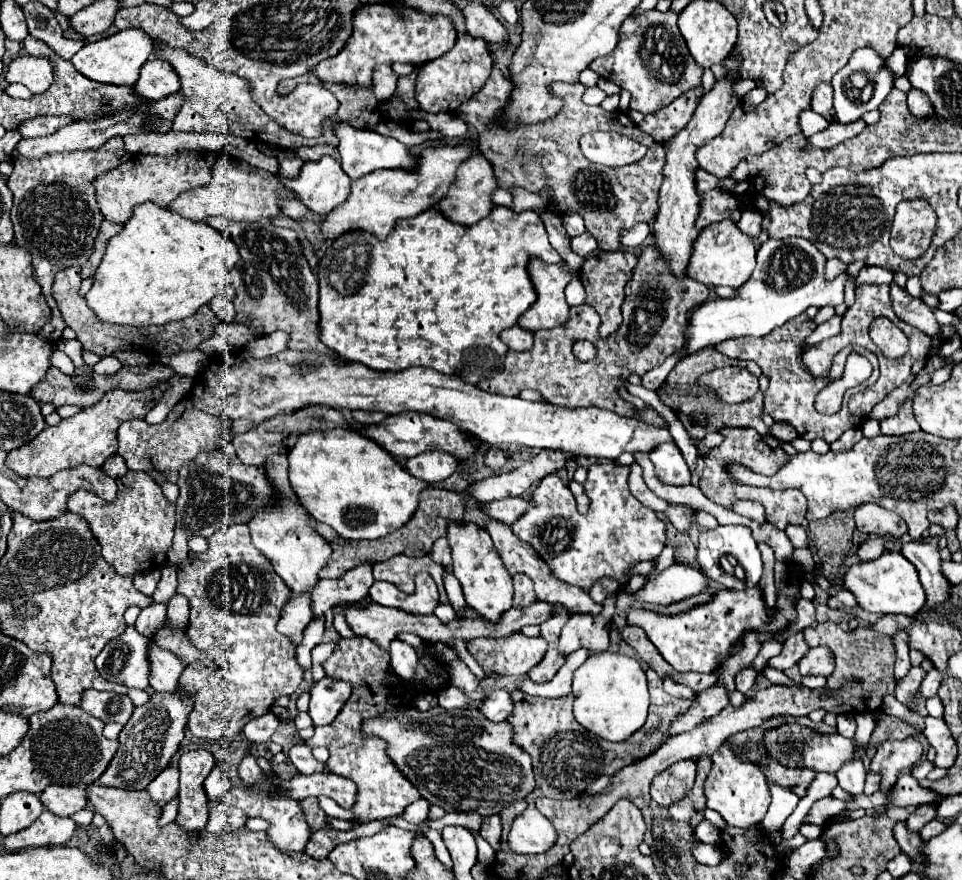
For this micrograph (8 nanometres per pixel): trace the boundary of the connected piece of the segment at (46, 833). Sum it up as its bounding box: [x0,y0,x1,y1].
[4,810,76,852]

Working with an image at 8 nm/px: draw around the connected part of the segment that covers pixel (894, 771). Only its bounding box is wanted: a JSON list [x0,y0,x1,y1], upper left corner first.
[870,738,924,792]

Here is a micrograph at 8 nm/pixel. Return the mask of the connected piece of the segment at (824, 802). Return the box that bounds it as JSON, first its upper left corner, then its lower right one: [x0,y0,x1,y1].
[804,796,850,826]

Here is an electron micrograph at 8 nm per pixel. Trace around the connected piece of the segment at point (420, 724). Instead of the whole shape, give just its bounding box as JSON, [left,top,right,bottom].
[362,706,536,818]

